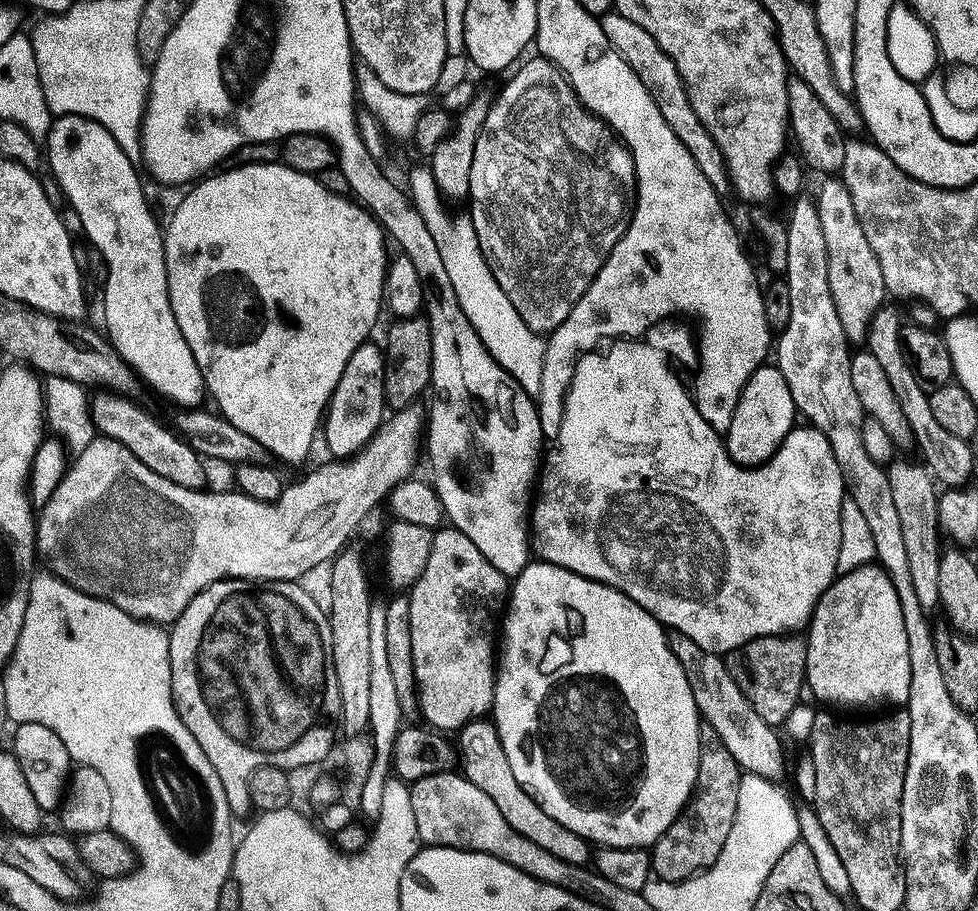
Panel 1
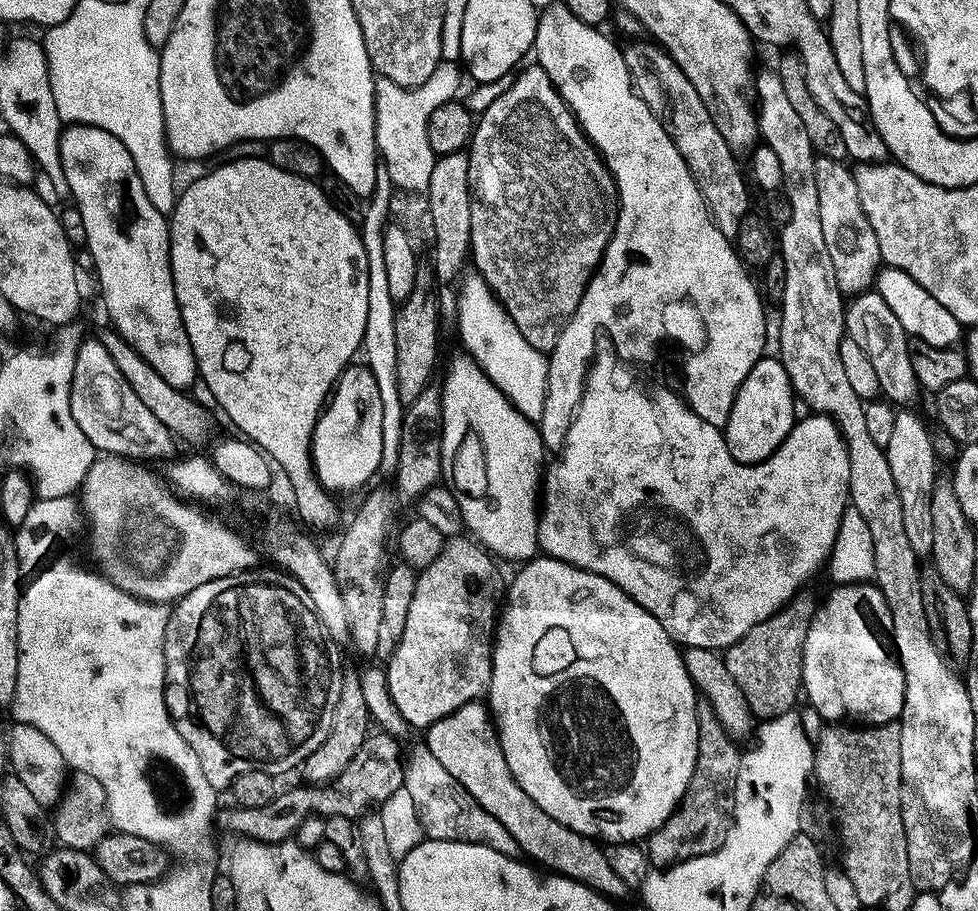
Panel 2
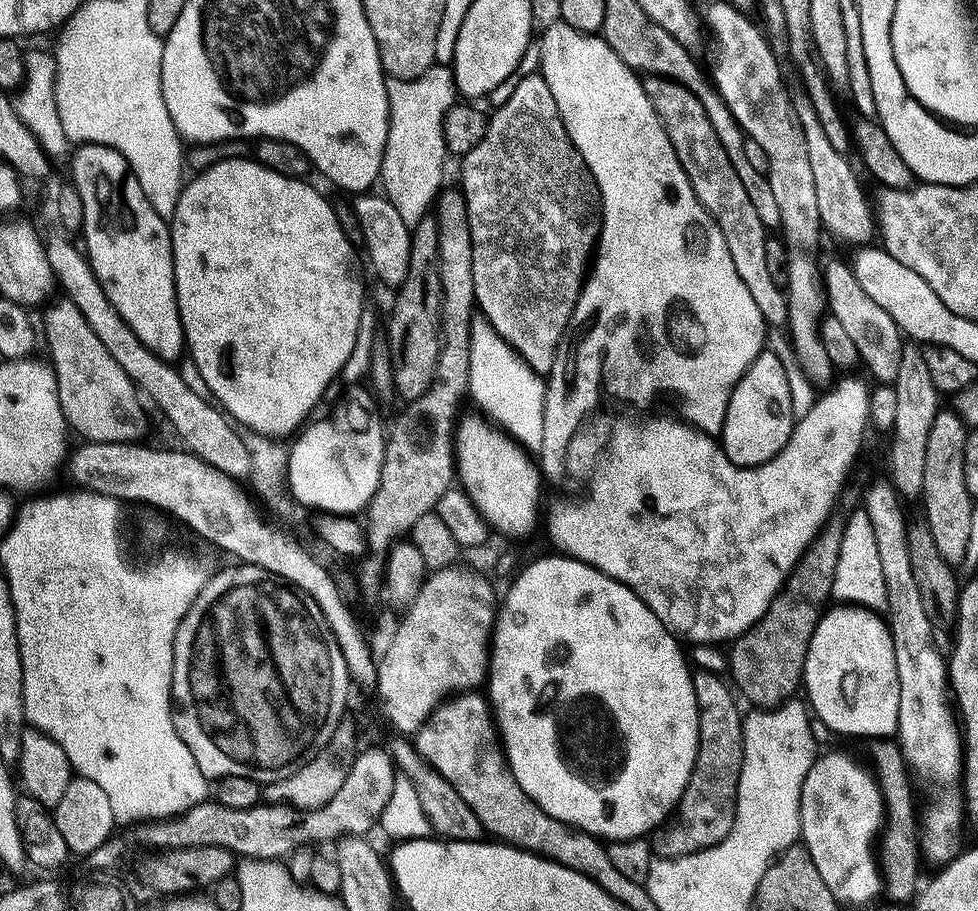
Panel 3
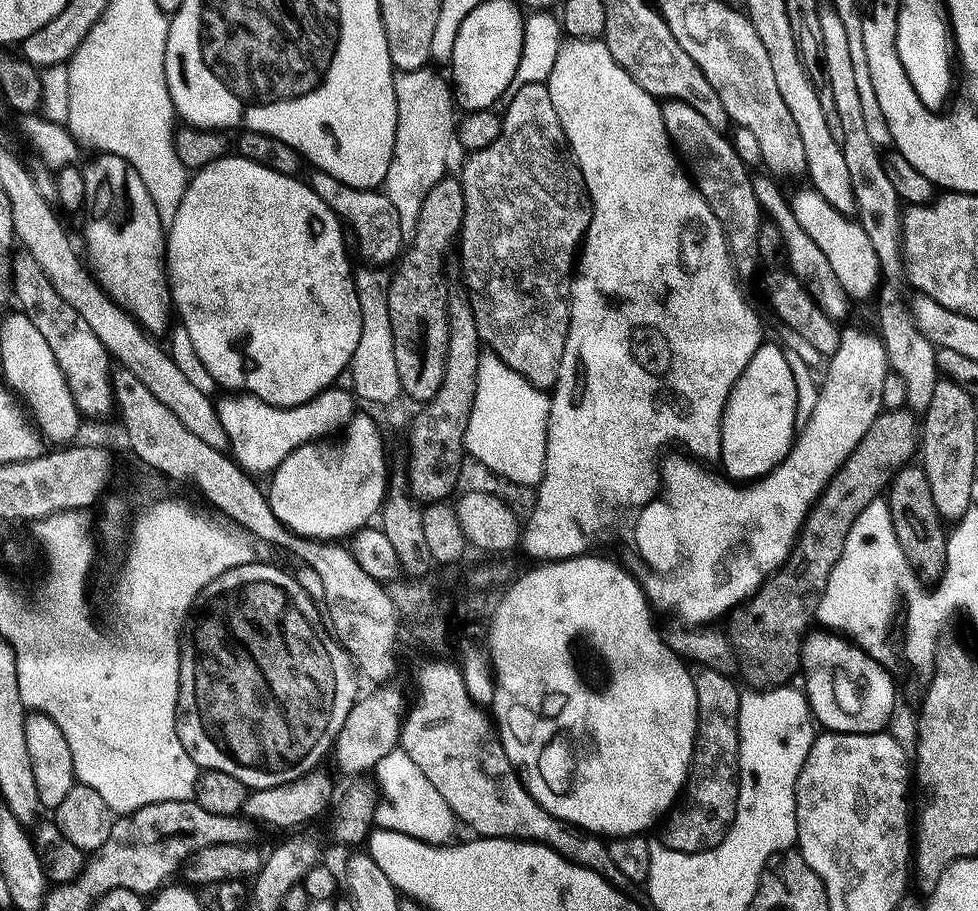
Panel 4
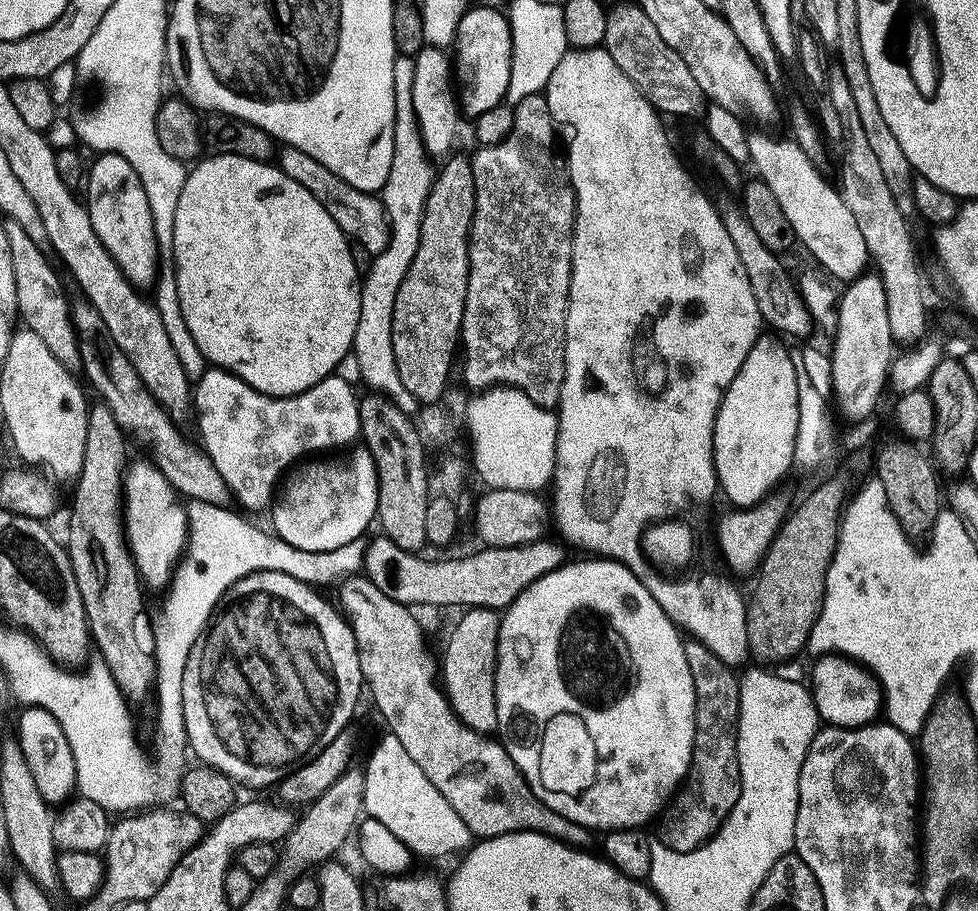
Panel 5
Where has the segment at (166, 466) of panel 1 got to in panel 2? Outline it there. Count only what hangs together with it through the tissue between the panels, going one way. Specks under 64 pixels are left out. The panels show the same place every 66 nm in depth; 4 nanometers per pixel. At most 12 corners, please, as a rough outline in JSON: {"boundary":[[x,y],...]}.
{"boundary":[[100,340],[77,354],[74,419],[97,453],[168,462],[176,437]]}

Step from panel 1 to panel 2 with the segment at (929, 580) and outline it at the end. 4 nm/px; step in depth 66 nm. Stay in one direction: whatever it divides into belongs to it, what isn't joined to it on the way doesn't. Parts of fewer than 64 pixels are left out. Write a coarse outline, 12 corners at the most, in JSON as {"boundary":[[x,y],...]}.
{"boundary":[[912,410],[886,449],[910,547],[934,550],[934,433]]}

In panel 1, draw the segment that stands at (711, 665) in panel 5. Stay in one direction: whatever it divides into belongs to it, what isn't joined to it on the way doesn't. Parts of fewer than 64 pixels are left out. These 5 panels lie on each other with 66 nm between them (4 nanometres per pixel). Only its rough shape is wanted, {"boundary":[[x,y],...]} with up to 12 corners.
{"boundary":[[701,723],[696,791],[651,849],[680,884],[722,858],[742,769]]}

